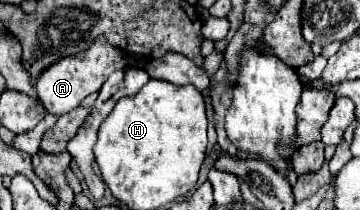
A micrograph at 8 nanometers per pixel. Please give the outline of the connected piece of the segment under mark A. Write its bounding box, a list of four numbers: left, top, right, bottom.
[36,38,128,116]

